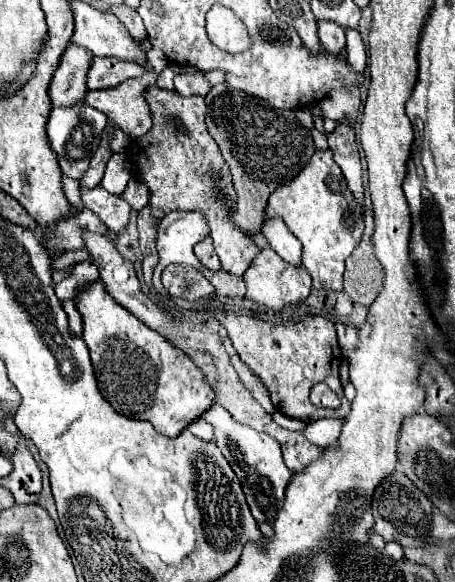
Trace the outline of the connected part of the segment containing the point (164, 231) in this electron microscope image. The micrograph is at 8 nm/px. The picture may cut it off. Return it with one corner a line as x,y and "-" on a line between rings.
171,212
159,224
157,234
157,252
161,262
155,266
153,286
161,296
167,296
167,290
161,284
161,272
169,264
187,264
201,270
203,264
193,254
193,246
209,236
207,218
201,212

